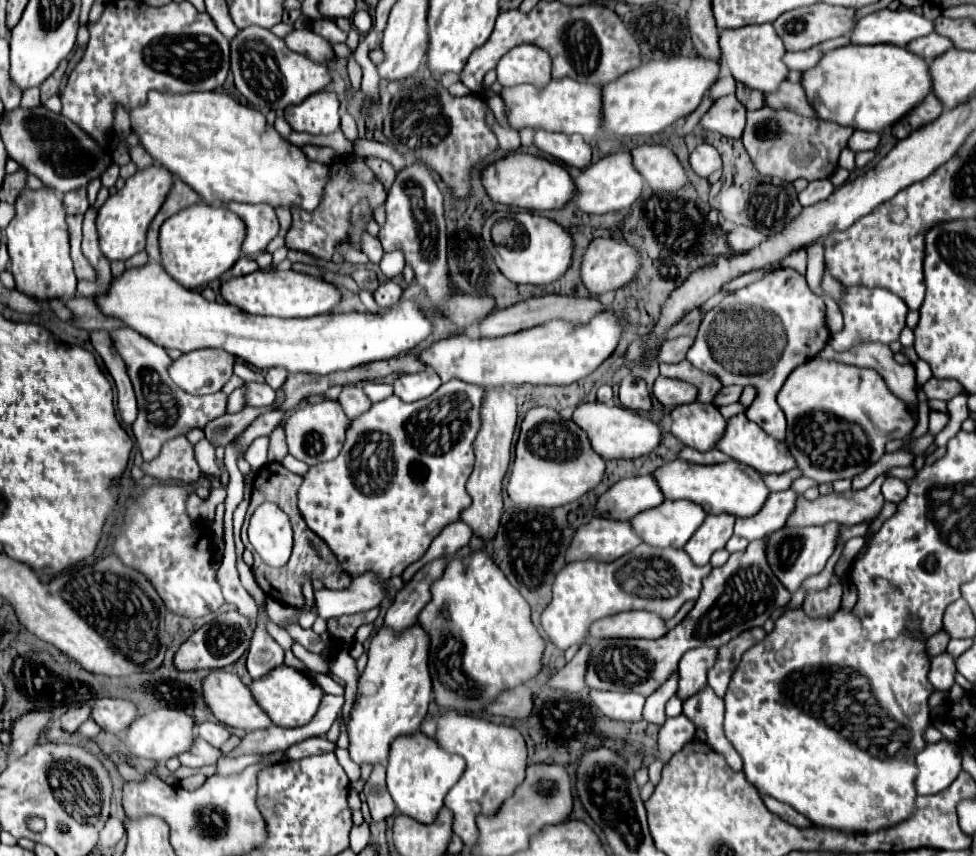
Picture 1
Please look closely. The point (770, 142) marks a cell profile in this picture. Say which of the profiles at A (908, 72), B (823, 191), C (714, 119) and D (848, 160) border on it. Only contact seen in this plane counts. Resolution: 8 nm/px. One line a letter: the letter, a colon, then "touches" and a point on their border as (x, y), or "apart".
A: touches (836, 123)
B: touches (818, 179)
C: touches (745, 124)
D: touches (840, 155)

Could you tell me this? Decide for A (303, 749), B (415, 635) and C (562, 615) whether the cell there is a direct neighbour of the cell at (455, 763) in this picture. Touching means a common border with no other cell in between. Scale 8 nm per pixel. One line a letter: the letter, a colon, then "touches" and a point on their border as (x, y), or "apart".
A: apart
B: touches (397, 738)
C: apart

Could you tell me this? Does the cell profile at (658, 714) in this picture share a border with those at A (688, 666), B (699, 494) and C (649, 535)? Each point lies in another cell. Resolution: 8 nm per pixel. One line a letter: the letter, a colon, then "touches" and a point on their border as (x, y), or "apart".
A: touches (678, 681)
B: apart
C: apart

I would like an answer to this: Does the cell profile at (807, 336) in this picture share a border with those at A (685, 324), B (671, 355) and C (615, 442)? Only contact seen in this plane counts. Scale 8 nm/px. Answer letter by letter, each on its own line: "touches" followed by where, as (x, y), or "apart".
A: touches (699, 325)
B: touches (690, 347)
C: apart

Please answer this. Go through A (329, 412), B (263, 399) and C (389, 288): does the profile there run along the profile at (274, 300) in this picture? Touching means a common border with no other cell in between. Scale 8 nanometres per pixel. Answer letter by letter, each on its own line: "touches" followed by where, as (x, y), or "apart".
A: apart
B: apart
C: apart

